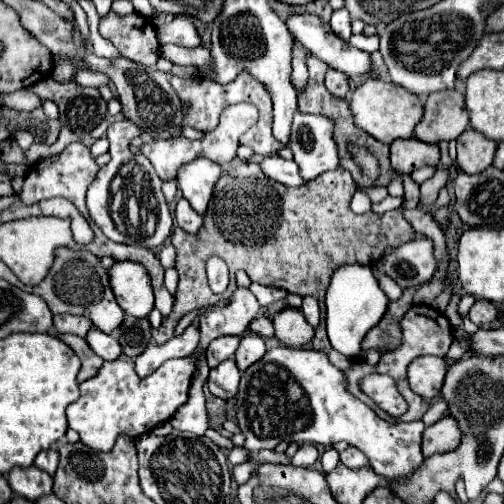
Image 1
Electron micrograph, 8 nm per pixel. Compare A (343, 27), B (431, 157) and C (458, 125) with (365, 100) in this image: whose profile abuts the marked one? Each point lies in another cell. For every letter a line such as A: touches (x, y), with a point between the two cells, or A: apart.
A: apart
B: touches (400, 138)
C: touches (419, 120)

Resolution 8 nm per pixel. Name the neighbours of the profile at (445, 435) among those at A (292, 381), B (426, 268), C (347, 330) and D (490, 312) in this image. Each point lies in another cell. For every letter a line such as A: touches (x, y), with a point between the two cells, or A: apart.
A: touches (421, 442)
B: apart
C: apart
D: apart

